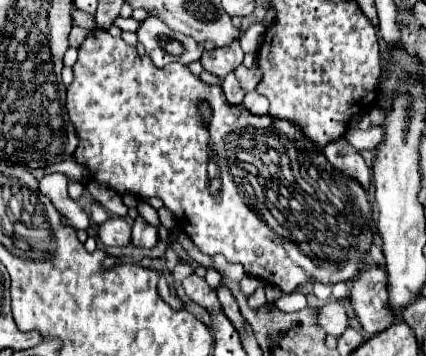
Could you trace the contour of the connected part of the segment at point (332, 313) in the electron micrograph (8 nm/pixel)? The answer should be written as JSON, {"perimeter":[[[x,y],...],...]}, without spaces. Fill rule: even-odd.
{"perimeter":[[[335,300],[323,304],[323,308],[317,314],[317,320],[325,328],[325,332],[331,336],[339,336],[339,334],[343,334],[343,330],[349,328],[347,308]]]}

